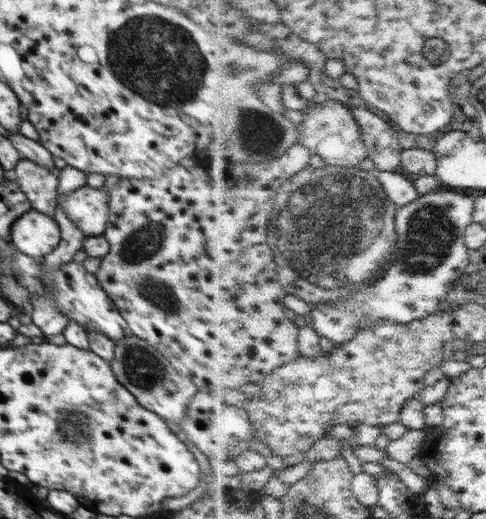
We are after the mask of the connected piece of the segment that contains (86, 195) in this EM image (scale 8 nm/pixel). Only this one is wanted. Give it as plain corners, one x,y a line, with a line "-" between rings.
106,175
103,186
99,188
85,185
69,195
61,195
59,206
82,232
90,236
101,235
109,221
109,191
117,187
119,180
118,175

